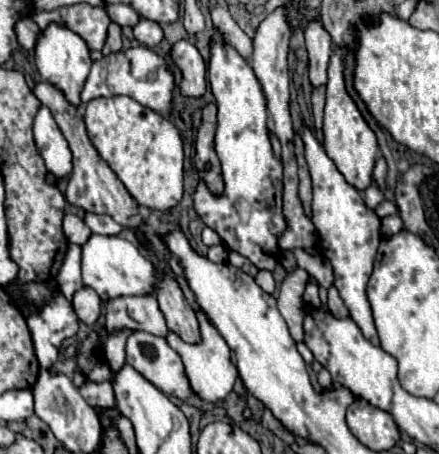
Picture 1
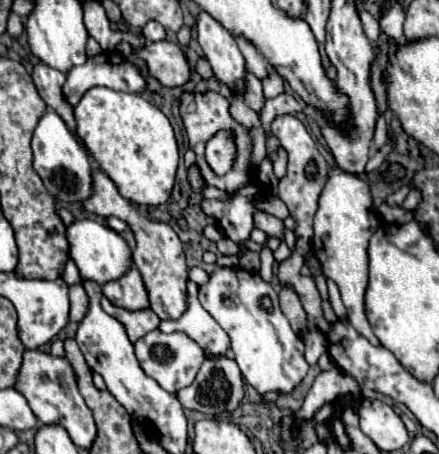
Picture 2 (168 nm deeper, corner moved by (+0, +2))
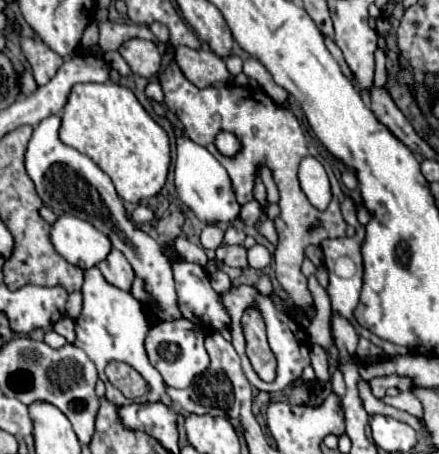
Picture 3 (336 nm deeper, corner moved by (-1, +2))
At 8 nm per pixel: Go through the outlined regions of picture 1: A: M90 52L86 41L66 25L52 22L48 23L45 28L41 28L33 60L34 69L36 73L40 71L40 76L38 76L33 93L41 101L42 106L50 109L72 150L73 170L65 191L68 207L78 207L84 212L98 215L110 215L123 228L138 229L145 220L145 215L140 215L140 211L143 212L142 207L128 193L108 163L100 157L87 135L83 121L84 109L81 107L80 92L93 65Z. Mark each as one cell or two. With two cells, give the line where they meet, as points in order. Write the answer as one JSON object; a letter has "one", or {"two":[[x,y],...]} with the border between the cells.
{"A":{"two":[[39,79],[51,82],[70,102],[80,107]]}}

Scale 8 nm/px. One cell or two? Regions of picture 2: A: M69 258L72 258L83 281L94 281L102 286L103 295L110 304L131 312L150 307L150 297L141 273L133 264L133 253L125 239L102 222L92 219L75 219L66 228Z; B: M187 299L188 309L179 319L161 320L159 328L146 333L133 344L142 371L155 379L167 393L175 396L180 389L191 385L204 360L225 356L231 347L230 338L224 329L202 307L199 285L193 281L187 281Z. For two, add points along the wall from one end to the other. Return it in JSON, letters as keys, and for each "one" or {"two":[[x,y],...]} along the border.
{"A":{"two":[[133,267],[124,276],[116,280],[110,280],[102,286]]},"B":{"two":[[158,329],[166,333],[183,332],[203,352],[205,359]]}}

